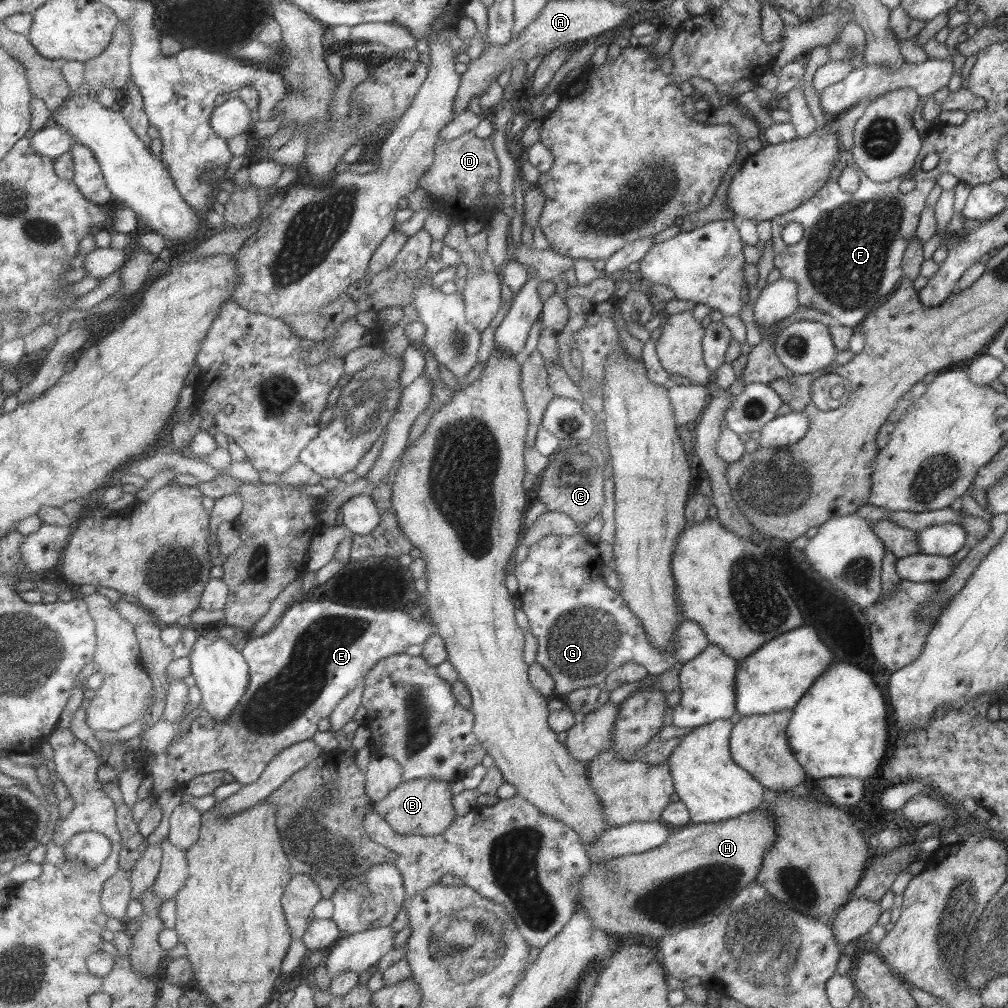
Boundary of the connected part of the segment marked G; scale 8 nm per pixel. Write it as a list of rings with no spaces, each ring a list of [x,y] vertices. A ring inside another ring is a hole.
[[[575,533],[571,536],[546,534],[535,544],[528,546],[525,560],[510,566],[510,571],[518,584],[515,601],[525,614],[529,631],[537,643],[535,663],[550,673],[554,682],[554,692],[560,697],[584,686],[601,686],[612,670],[627,662],[644,666],[649,675],[661,674],[675,664],[683,665],[684,662],[692,660],[709,644],[701,627],[695,622],[682,619],[681,624],[677,624],[674,628],[673,649],[675,652],[663,654],[657,648],[653,648],[645,636],[643,626],[630,613],[623,598],[618,592],[605,586],[602,580],[602,565],[596,541]]]

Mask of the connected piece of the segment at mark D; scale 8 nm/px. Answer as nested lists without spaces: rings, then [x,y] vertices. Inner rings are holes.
[[[469,131],[447,143],[438,141],[433,147],[433,152],[433,163],[429,169],[423,171],[423,175],[417,181],[417,186],[426,191],[431,198],[437,199],[443,212],[452,221],[479,219],[486,223],[494,213],[502,212],[501,200],[495,202],[481,195],[486,179],[498,183],[499,172],[501,172],[489,138],[477,138],[473,132]]]

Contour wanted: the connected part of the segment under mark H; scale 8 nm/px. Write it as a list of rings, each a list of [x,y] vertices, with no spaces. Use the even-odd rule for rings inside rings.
[[[761,802],[751,812],[735,818],[713,823],[691,823],[673,828],[673,832],[655,848],[640,854],[625,854],[610,859],[603,866],[591,865],[591,868],[578,882],[579,902],[574,906],[574,913],[584,912],[591,926],[611,934],[642,935],[651,942],[664,934],[675,933],[690,926],[701,926],[726,909],[728,901],[742,888],[754,880],[761,866],[765,849],[775,838],[774,822],[768,816],[768,804]]]

